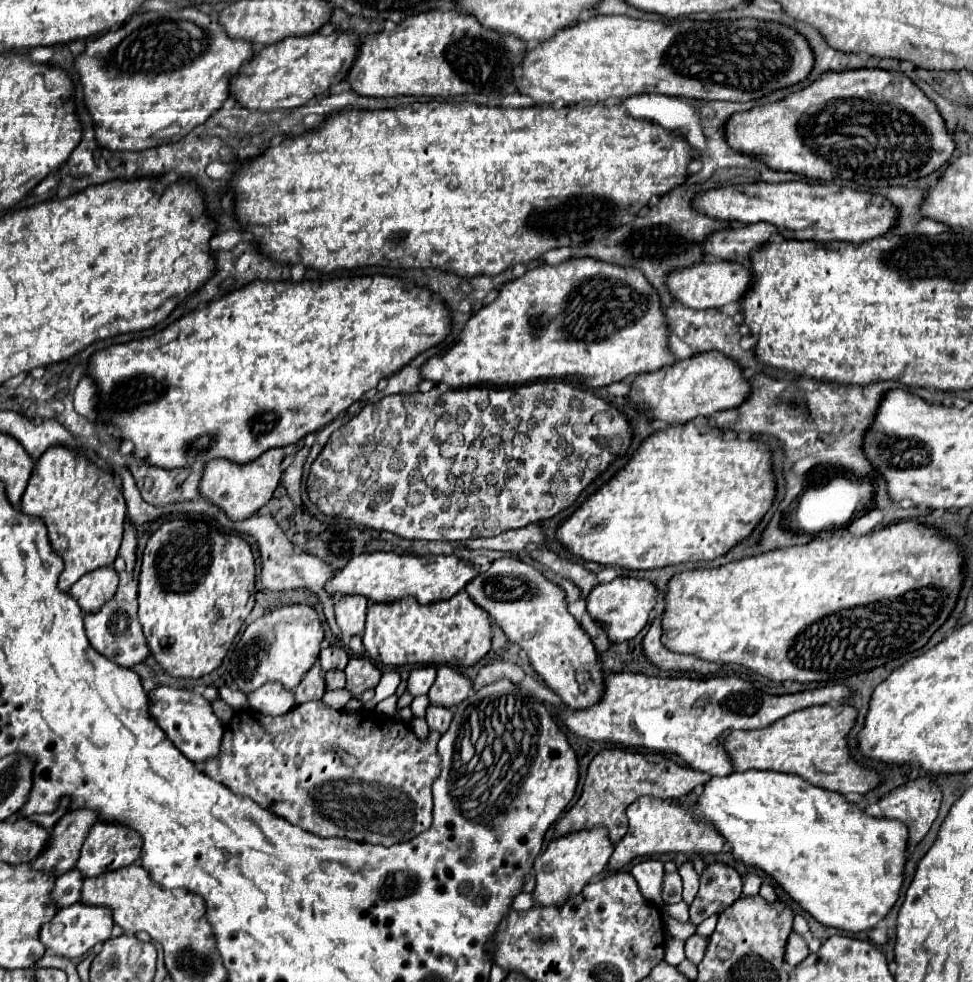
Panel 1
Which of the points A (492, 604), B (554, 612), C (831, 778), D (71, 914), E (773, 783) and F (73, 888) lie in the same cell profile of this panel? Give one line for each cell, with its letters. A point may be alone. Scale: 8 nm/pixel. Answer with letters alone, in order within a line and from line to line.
A B
C
D
E
F

